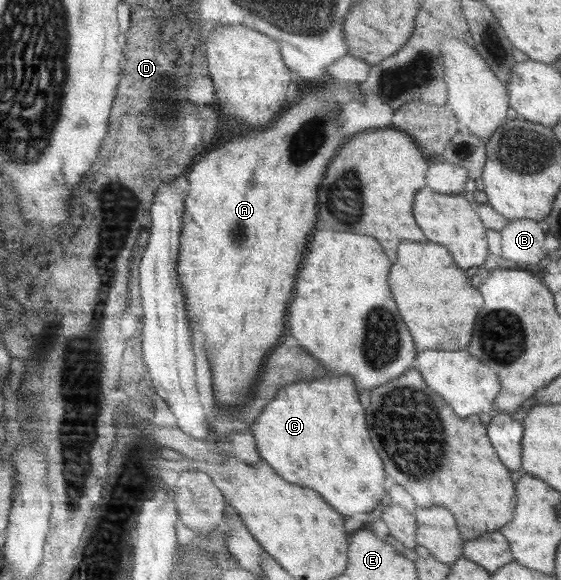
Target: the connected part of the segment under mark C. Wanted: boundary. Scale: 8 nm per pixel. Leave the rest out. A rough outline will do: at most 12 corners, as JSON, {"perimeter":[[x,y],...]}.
{"perimeter":[[353,376],[285,386],[253,429],[287,481],[369,516],[388,493]]}

